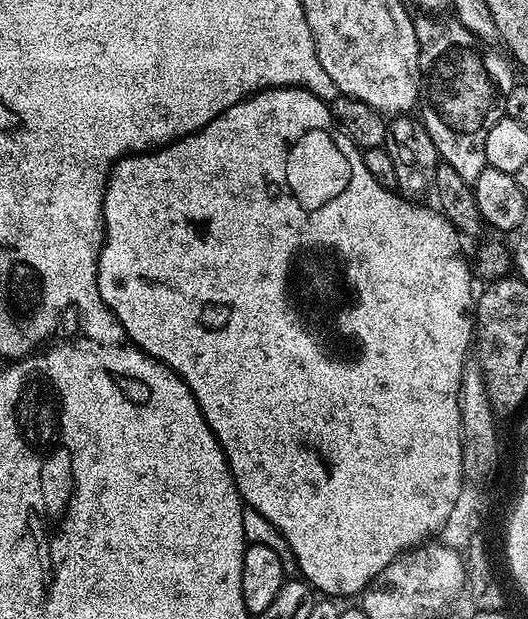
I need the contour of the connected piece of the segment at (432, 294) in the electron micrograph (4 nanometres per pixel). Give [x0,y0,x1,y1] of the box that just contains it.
[98,87,476,599]

